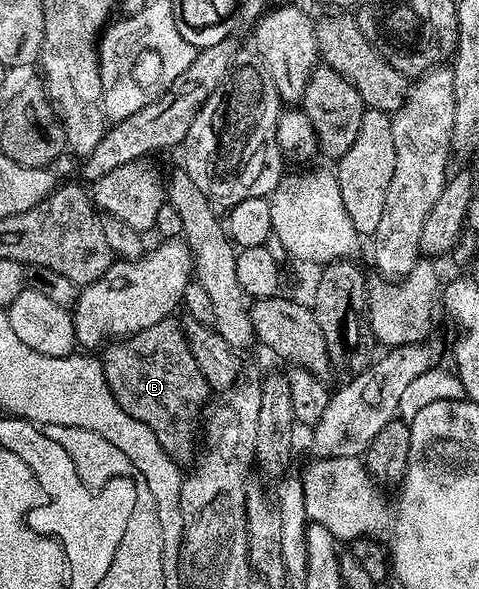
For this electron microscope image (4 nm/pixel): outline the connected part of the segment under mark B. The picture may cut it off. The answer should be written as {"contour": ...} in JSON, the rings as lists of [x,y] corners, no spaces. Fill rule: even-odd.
{"contour":[[[166,319],[157,323],[156,326],[149,327],[148,330],[120,340],[112,340],[102,350],[101,360],[105,383],[109,387],[113,399],[117,399],[121,411],[125,411],[129,415],[133,415],[133,419],[145,423],[145,427],[149,427],[149,431],[153,431],[153,435],[157,435],[157,443],[161,443],[163,450],[174,461],[186,463],[187,460],[189,460],[188,462],[192,460],[197,449],[197,430],[201,425],[201,414],[208,404],[209,386],[205,375],[201,375],[201,371],[197,367],[197,359],[193,359],[193,351],[189,347],[187,336],[183,334],[182,324],[178,320],[173,320]]]}

